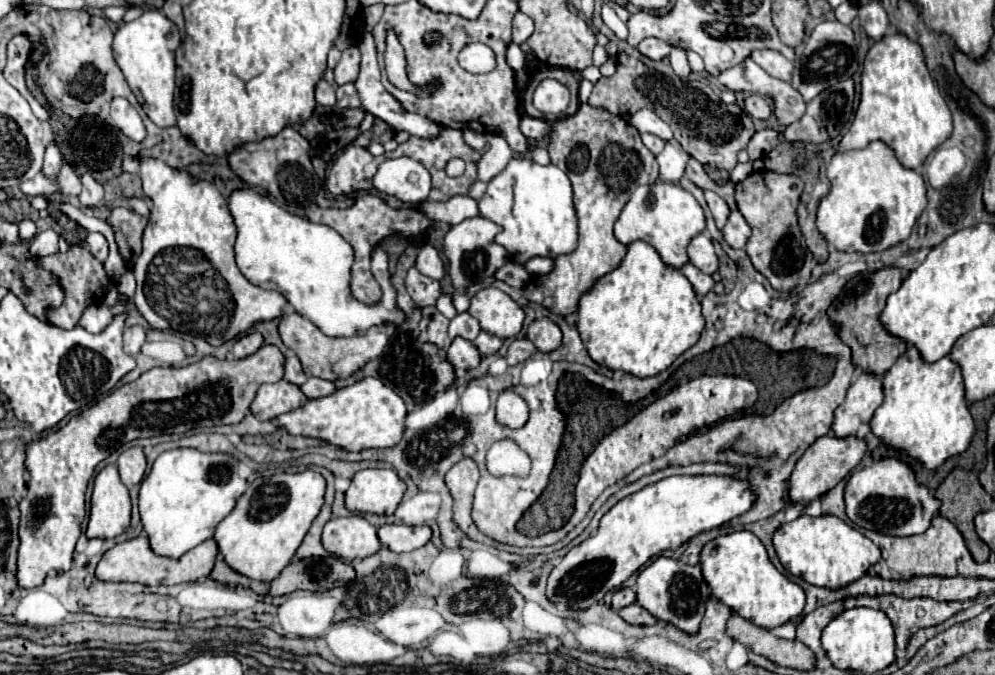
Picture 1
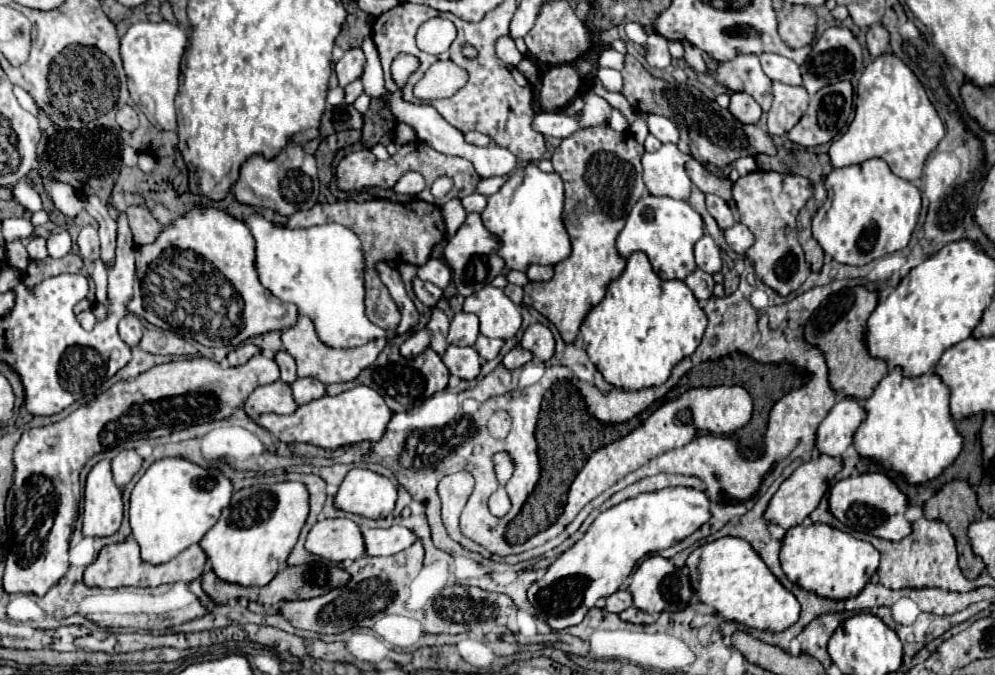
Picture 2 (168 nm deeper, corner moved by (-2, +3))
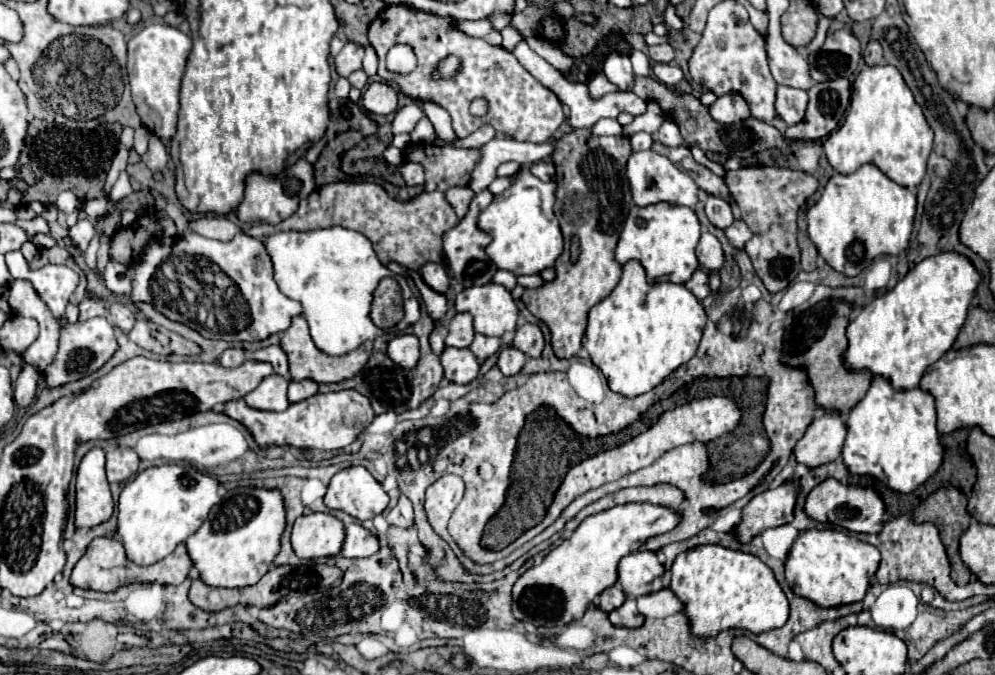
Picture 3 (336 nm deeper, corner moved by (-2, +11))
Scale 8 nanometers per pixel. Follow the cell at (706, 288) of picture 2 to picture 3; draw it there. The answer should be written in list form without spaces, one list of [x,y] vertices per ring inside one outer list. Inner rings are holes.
[[[698,269],[698,271],[692,275],[692,279],[690,279],[688,283],[684,283],[684,285],[688,287],[688,291],[694,293],[694,297],[696,297],[698,301],[706,299],[706,295],[710,293],[710,287],[708,287],[708,275],[702,273],[700,269]]]

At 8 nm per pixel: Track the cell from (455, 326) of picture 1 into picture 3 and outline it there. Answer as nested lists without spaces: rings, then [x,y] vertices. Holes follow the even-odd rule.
[[[458,313],[450,325],[448,325],[448,337],[446,337],[446,347],[470,347],[474,339],[474,329],[472,329],[472,315],[470,313]]]

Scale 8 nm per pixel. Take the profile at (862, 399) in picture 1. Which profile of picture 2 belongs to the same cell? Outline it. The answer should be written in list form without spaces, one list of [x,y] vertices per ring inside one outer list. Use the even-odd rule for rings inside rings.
[[[856,397],[840,399],[820,423],[816,431],[816,447],[820,453],[840,457],[854,441],[854,433],[866,417],[864,401]]]

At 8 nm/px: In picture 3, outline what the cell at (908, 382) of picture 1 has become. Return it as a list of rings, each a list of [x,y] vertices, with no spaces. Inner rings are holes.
[[[874,377],[866,397],[850,411],[848,433],[842,447],[842,463],[850,473],[872,477],[896,493],[912,493],[932,477],[944,455],[936,431],[936,407],[922,389],[896,391],[884,377]]]

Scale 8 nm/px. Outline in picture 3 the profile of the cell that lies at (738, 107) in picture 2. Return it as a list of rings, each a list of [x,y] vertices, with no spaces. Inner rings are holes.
[[[724,95],[716,99],[716,103],[710,105],[710,115],[714,121],[722,125],[730,125],[736,121],[748,119],[750,109],[748,109],[748,103],[740,95]]]

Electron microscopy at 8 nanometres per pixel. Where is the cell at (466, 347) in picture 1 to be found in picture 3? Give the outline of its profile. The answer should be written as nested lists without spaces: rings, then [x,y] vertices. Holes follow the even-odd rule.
[[[446,347],[440,355],[440,363],[444,367],[444,377],[456,385],[466,385],[478,377],[478,361],[470,349]]]

